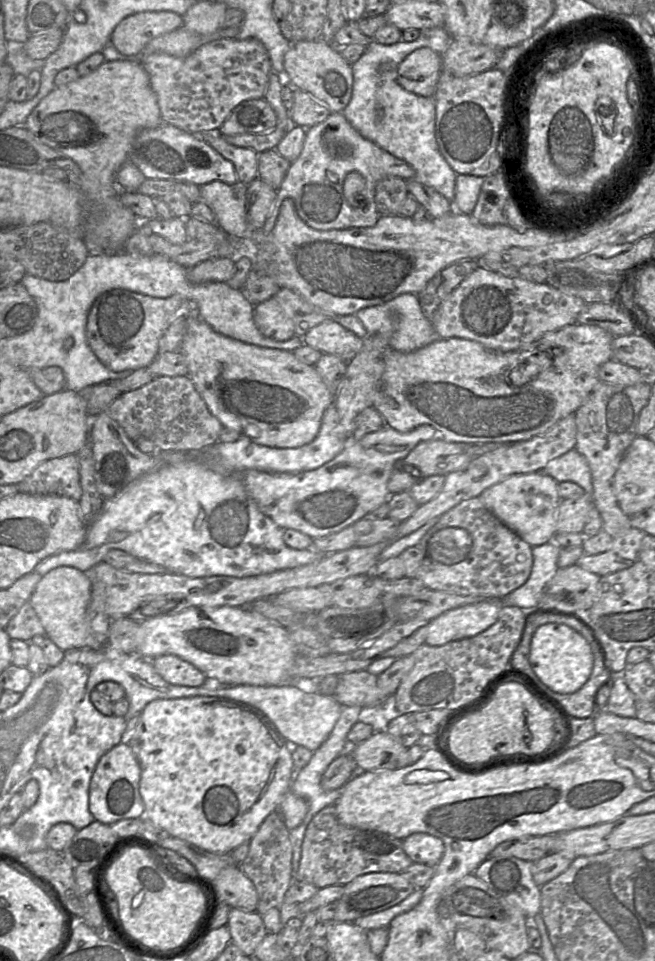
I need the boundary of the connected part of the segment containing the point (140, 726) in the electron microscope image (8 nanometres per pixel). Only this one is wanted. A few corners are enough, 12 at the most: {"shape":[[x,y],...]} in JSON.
{"shape":[[156,699],[126,737],[145,818],[230,854],[291,746],[257,708]]}

